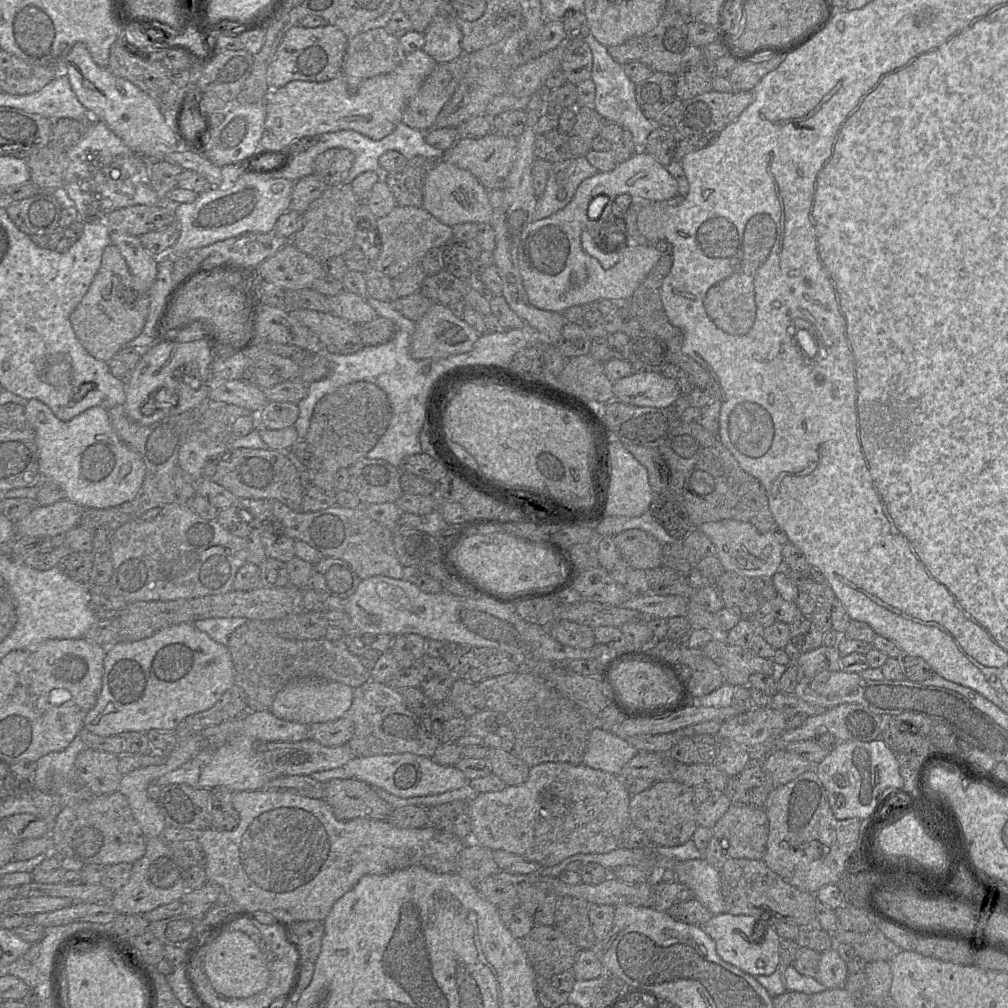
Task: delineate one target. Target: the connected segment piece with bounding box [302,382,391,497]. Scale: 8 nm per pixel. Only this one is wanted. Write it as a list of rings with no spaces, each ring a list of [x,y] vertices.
[[[353,382],[344,386],[339,387],[337,390],[332,393],[324,396],[315,406],[313,416],[311,418],[311,423],[309,426],[308,433],[305,437],[305,440],[311,447],[311,451],[313,453],[313,468],[307,468],[311,470],[313,474],[314,485],[324,490],[326,493],[334,493],[335,497],[335,485],[334,485],[334,477],[338,470],[341,468],[349,468],[356,461],[366,457],[369,451],[371,451],[374,446],[377,444],[379,439],[383,436],[387,427],[391,420],[391,406],[388,400],[386,393],[371,382]]]

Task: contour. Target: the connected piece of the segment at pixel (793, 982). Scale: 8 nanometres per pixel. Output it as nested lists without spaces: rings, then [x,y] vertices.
[[[793,965],[788,967],[780,966],[771,975],[760,975],[755,976],[755,978],[773,998],[786,991],[801,992],[811,996],[827,989],[815,978],[801,975]]]

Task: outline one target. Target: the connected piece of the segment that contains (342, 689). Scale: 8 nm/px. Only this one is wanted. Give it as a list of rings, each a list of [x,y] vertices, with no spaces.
[[[319,678],[298,679],[288,683],[275,697],[270,708],[279,719],[305,725],[324,723],[345,716],[353,699],[353,688]]]

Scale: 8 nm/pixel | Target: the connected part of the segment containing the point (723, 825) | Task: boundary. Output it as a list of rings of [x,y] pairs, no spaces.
[[[731,804],[712,831],[728,858],[763,860],[769,831],[764,808]]]

